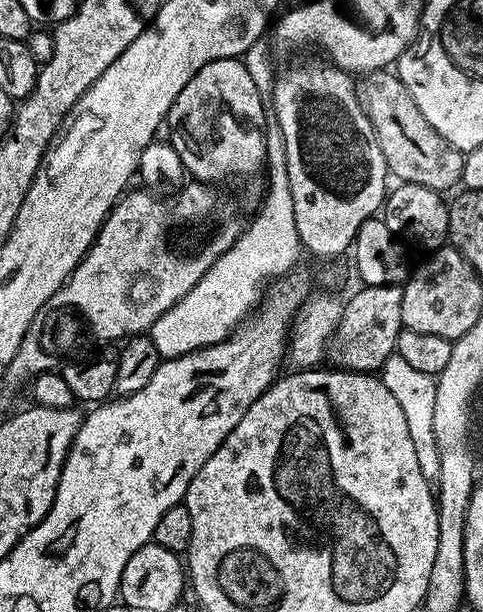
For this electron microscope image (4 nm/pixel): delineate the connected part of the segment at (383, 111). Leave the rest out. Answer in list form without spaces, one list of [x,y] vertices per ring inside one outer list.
[[[395,70],[361,74],[356,84],[356,96],[366,117],[370,117],[370,125],[378,137],[378,145],[389,172],[393,176],[397,175],[400,183],[426,185],[426,189],[444,193],[447,187],[461,182],[464,155],[457,147],[450,146],[440,136],[438,129],[434,129],[434,125],[430,125],[430,121],[418,113],[414,97],[410,97],[406,85],[402,85]]]

